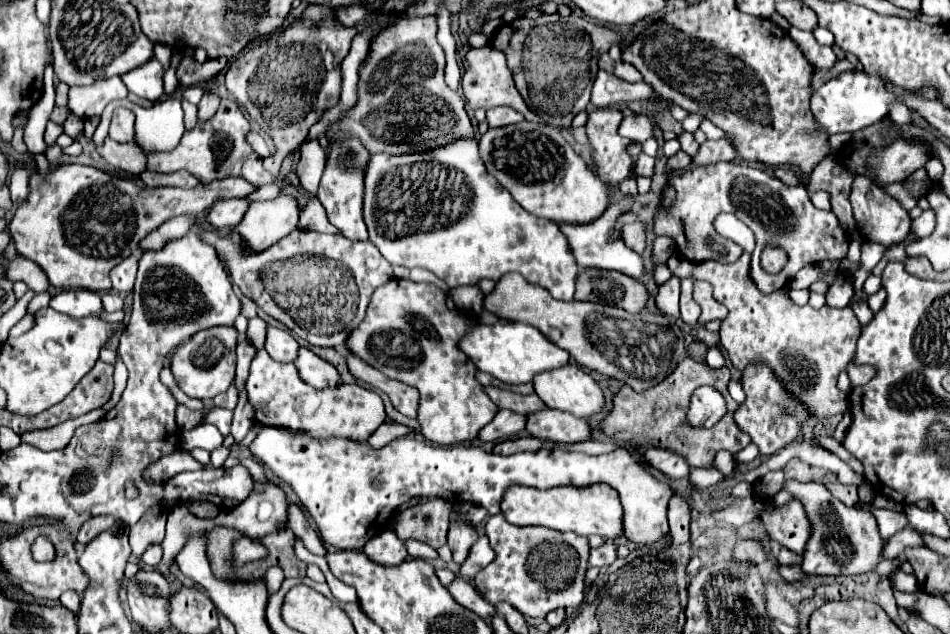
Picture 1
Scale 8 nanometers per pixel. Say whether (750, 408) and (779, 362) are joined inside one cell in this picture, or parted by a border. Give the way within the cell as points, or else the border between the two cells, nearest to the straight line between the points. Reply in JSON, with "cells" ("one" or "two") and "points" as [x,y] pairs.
{"cells":"two","points":[[742,371],[753,361],[768,363],[768,366],[772,368],[776,376],[780,377],[784,388],[787,388],[802,401]]}

